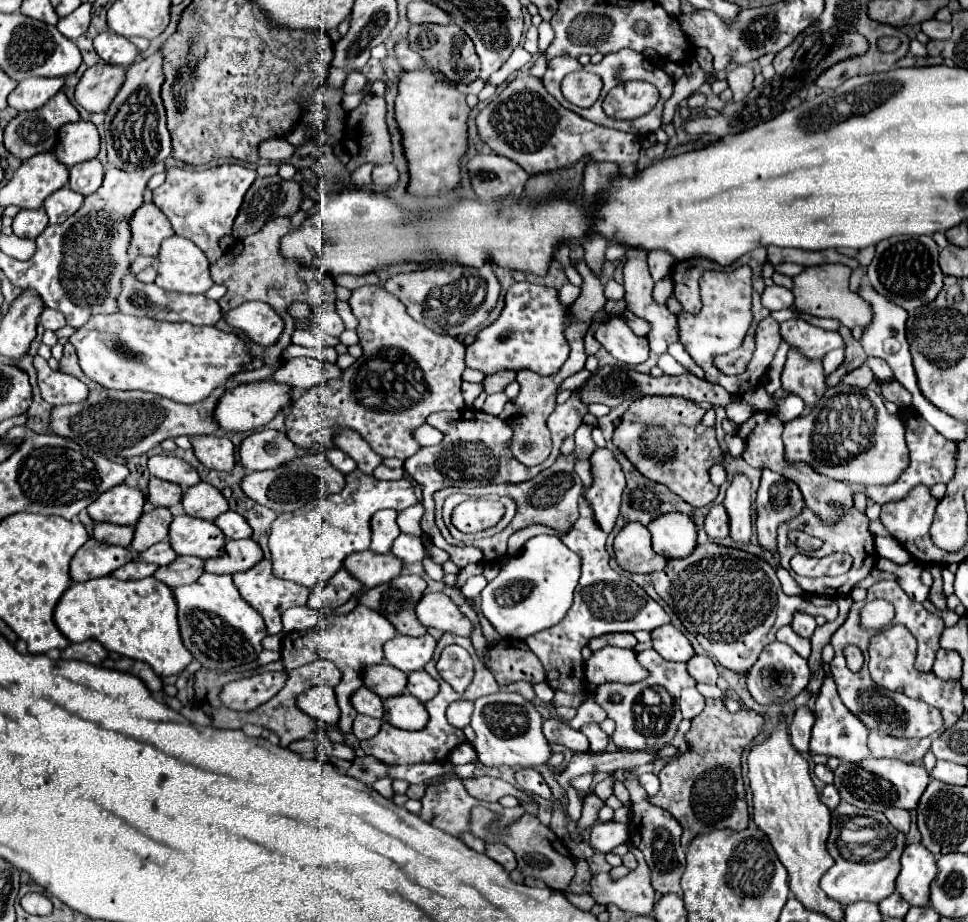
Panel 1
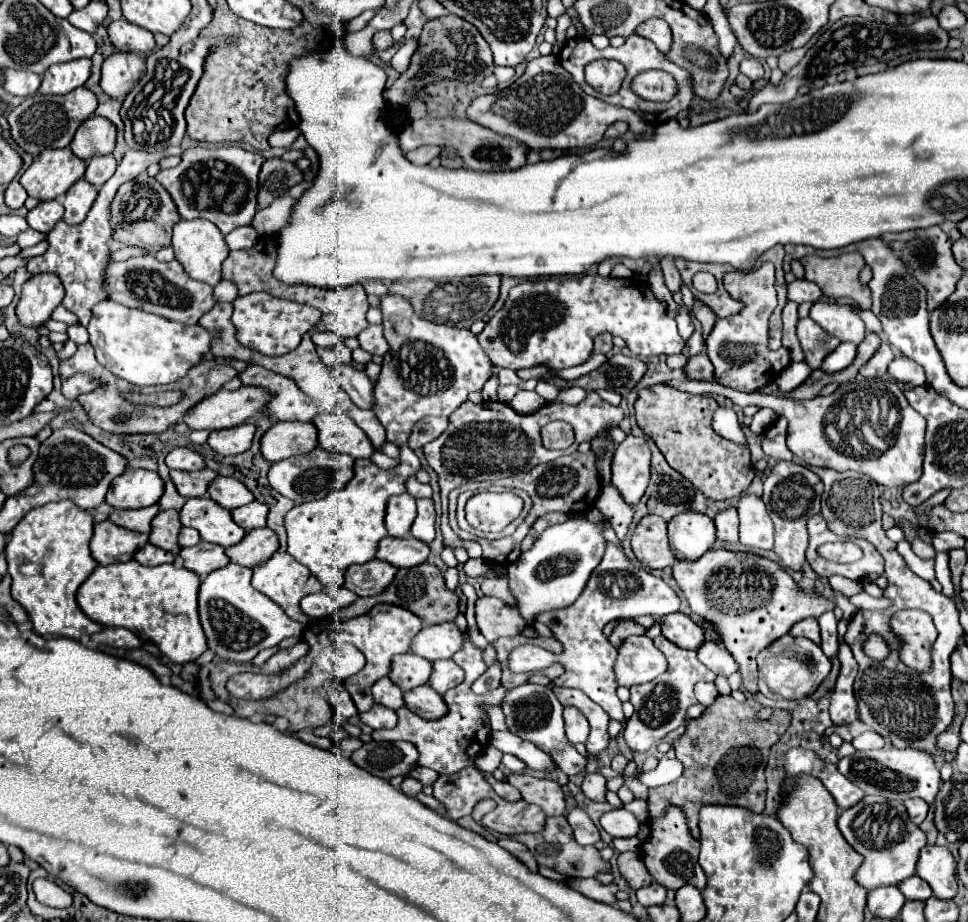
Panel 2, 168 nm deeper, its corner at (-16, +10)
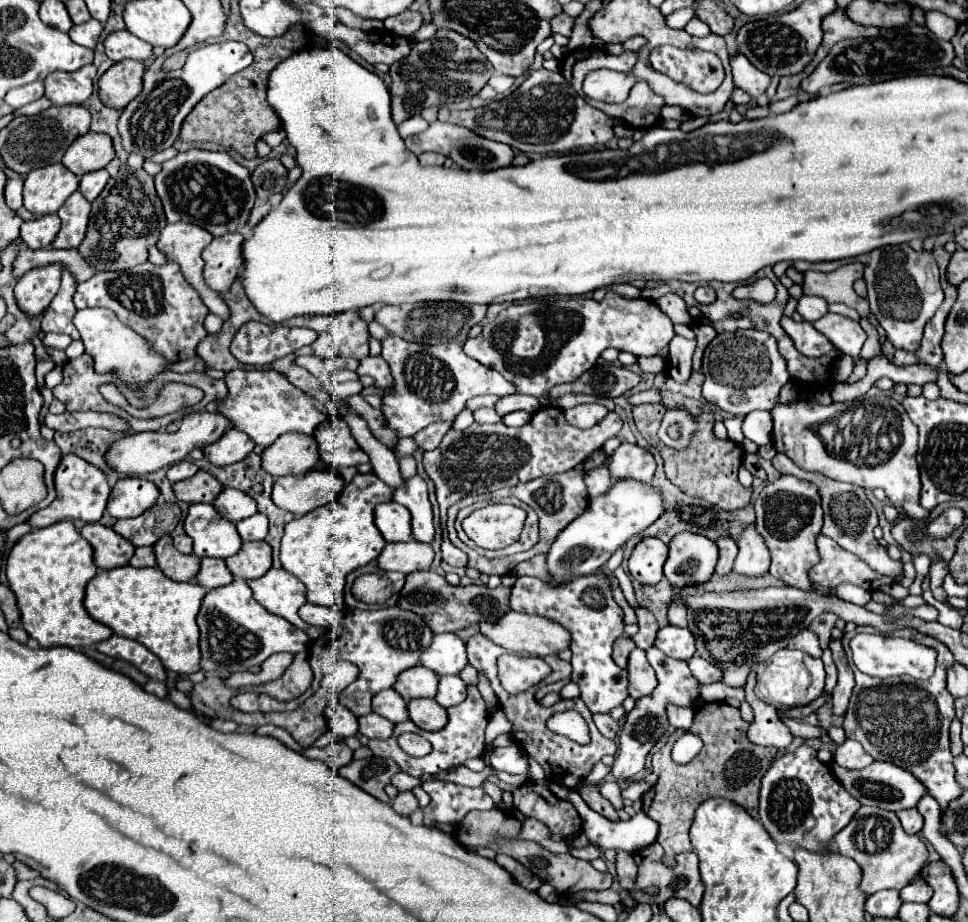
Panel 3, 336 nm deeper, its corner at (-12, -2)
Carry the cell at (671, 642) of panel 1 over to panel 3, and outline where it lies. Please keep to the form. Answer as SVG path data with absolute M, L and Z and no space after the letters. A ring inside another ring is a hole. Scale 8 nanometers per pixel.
M666 625L658 631L656 637L656 647L666 653L668 657L676 657L676 659L692 659L696 653L696 641L694 635L690 633L690 629L682 629L682 627L674 627L674 625Z

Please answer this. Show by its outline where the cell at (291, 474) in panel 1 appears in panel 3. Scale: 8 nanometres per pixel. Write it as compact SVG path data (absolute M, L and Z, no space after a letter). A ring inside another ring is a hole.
M312 469L302 475L278 477L272 487L272 501L278 507L284 507L284 511L306 515L332 503L342 489L344 481L336 473L328 469Z

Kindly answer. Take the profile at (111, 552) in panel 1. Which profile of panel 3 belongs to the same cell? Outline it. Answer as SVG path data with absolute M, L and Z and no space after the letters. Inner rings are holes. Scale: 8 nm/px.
M88 523L80 533L92 545L94 563L98 569L116 569L130 563L134 555L134 545L128 543L114 529L100 523Z

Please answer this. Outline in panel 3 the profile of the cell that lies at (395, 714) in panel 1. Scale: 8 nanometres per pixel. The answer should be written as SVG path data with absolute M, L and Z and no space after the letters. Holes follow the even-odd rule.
M412 699L408 703L408 715L424 731L438 731L446 725L446 709L434 699Z

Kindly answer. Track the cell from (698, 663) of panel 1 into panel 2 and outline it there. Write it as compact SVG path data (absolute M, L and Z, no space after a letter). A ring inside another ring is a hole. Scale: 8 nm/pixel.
M704 641L698 649L698 659L710 669L714 671L716 675L732 675L738 671L736 667L736 661L732 659L732 655L720 645L720 643L714 643L714 641Z

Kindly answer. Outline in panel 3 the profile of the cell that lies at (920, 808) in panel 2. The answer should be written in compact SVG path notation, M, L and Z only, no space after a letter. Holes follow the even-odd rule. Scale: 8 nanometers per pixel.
M904 809L904 811L896 813L896 815L898 815L898 819L900 819L900 823L902 823L902 827L904 827L906 833L910 833L910 835L920 833L924 819L922 819L922 815L918 813L918 809Z

